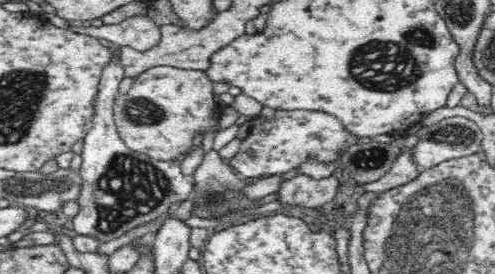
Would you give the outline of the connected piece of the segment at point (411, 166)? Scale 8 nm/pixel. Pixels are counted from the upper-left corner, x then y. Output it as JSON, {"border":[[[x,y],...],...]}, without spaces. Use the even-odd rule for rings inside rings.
{"border":[[[405,150],[405,152],[395,161],[391,166],[391,169],[377,181],[363,184],[365,191],[372,191],[373,193],[381,193],[388,189],[403,185],[415,179],[421,172],[418,165],[412,160],[411,151]]]}

